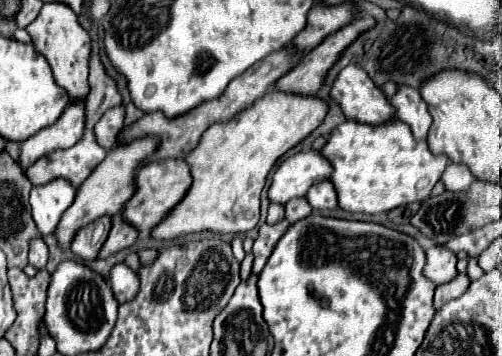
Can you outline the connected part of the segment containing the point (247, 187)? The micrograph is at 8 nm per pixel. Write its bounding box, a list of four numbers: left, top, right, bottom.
[153,90,327,240]

